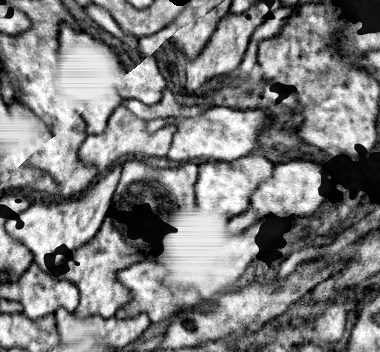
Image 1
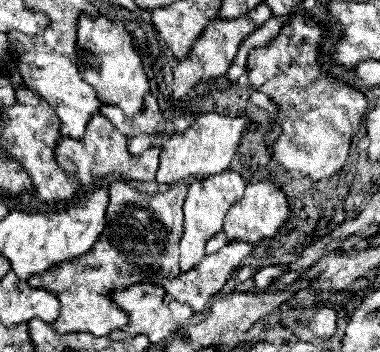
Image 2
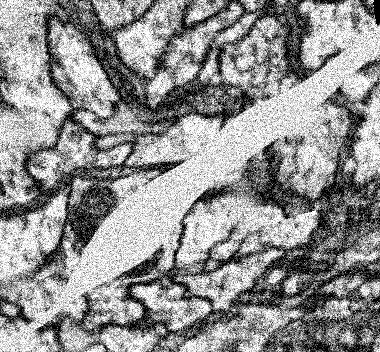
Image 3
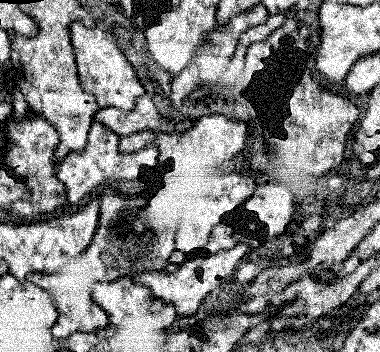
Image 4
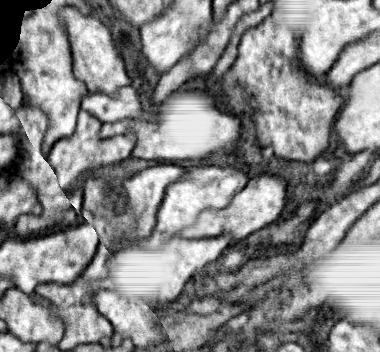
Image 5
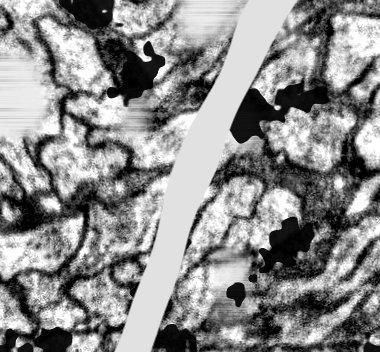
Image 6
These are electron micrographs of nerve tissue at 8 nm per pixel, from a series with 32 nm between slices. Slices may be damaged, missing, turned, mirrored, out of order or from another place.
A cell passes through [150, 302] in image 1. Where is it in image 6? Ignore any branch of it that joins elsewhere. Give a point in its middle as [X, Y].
[107, 302]

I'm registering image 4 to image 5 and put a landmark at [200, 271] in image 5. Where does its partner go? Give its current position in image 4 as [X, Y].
[216, 286]

